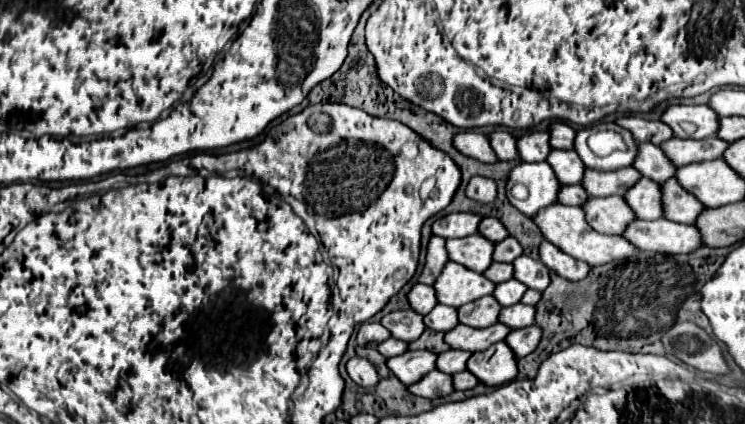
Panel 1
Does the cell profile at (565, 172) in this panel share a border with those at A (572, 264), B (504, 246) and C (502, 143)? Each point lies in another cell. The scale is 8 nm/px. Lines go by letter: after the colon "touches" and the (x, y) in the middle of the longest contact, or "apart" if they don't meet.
A: apart
B: apart
C: apart

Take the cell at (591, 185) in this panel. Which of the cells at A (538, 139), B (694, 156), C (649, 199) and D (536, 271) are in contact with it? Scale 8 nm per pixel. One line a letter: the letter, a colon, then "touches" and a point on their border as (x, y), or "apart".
A: apart
B: apart
C: touches (632, 185)
D: apart

